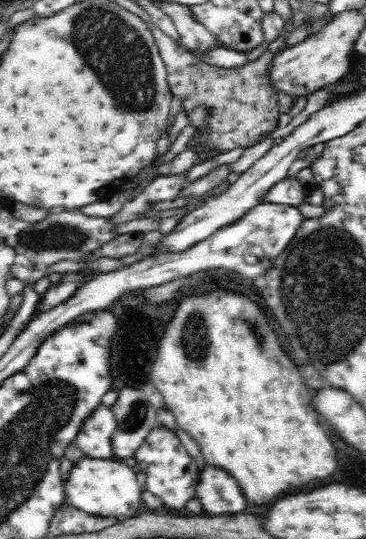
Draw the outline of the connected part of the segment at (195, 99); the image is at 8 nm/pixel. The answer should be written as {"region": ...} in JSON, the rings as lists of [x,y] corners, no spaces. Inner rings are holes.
{"region":[[[156,24],[148,25],[148,30],[152,32],[152,37],[154,38],[154,41],[156,42],[156,45],[158,46],[158,51],[160,54],[160,57],[162,60],[164,60],[164,65],[166,66],[166,82],[168,82],[168,88],[170,88],[170,92],[172,92],[172,95],[176,95],[178,99],[182,99],[182,111],[188,115],[188,119],[190,119],[190,125],[194,125],[194,127],[197,127],[197,130],[200,129],[202,131],[202,127],[206,127],[206,131],[202,131],[204,135],[200,135],[202,137],[202,141],[200,141],[200,147],[196,149],[196,154],[204,153],[204,151],[214,151],[214,153],[228,153],[230,149],[236,149],[236,147],[252,147],[257,144],[260,144],[263,141],[265,141],[266,134],[270,133],[270,131],[274,131],[278,125],[278,117],[280,117],[280,108],[278,108],[278,97],[276,96],[276,93],[278,93],[278,89],[274,87],[274,84],[271,83],[271,61],[275,58],[276,54],[279,54],[279,52],[275,53],[268,53],[264,52],[261,56],[257,57],[255,61],[252,61],[250,63],[247,63],[245,66],[240,67],[218,67],[210,65],[209,63],[200,61],[198,57],[196,57],[194,54],[191,54],[186,50],[186,48],[182,47],[180,42],[178,40],[174,39],[173,37],[170,37],[167,33],[164,33],[159,27],[156,27]]]}

